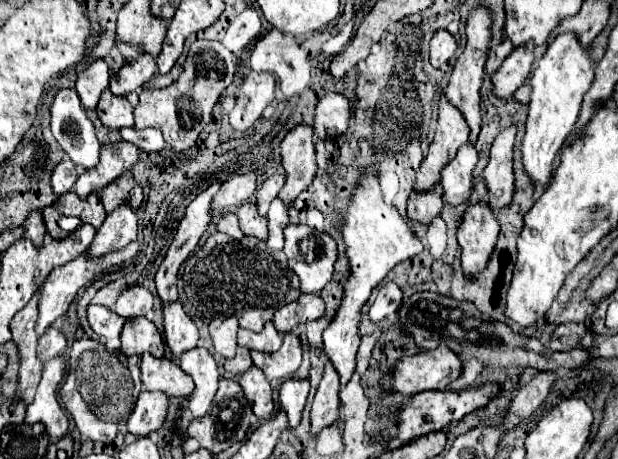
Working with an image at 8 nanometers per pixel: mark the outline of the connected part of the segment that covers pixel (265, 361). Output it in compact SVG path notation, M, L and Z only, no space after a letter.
M287 332L283 338L283 346L277 352L265 354L251 350L251 358L253 364L263 370L267 380L289 378L301 364L301 340L293 332Z

